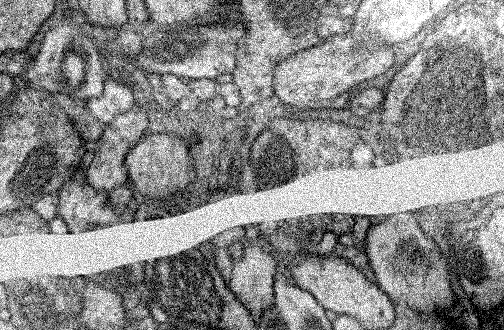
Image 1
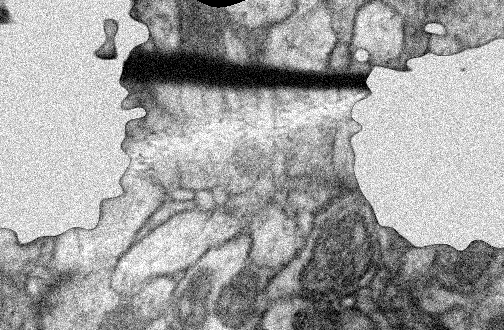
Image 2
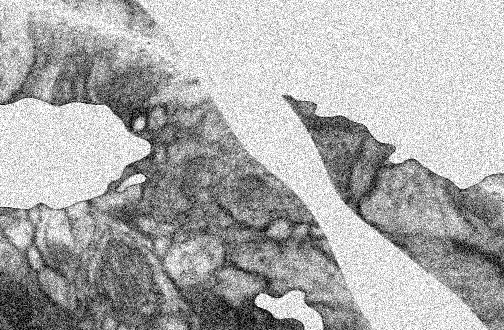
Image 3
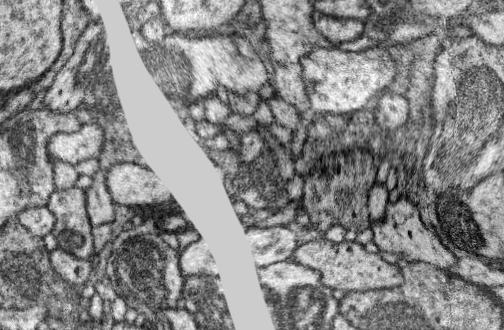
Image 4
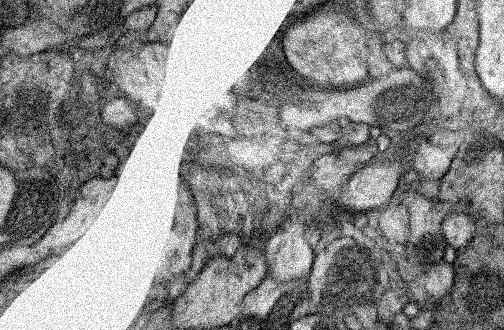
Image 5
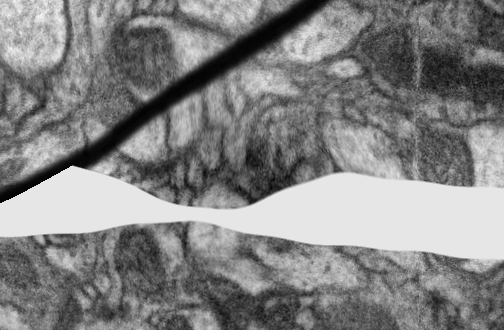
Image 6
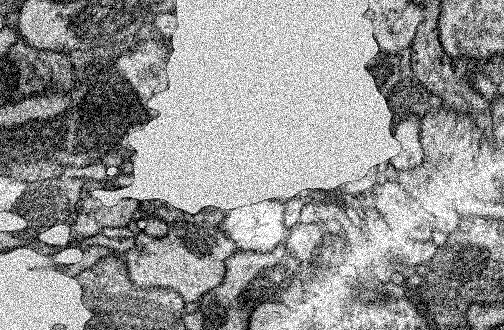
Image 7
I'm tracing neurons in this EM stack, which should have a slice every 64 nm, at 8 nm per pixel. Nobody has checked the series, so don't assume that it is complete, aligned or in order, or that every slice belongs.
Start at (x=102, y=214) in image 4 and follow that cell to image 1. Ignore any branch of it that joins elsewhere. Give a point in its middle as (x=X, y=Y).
(x=108, y=169)

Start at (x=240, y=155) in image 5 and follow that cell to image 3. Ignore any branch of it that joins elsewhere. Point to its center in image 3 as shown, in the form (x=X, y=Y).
(x=212, y=131)

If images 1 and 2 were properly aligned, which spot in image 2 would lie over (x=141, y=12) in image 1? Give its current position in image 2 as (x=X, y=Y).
(x=335, y=61)

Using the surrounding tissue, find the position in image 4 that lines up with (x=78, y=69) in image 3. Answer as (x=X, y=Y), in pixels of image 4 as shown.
(x=95, y=60)

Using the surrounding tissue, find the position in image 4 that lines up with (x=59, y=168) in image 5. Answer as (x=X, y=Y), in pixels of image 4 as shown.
(x=433, y=179)

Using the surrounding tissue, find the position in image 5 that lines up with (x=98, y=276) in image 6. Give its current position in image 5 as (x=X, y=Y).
(x=401, y=292)

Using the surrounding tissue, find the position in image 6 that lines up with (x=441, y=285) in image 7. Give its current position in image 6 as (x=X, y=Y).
(x=45, y=290)

